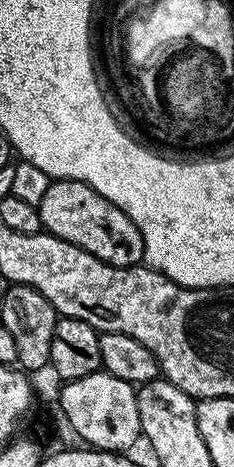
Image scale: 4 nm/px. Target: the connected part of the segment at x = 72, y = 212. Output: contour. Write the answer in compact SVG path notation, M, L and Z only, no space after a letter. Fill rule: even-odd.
M76 179L51 181L38 208L46 234L61 237L114 267L138 267L144 262L143 238L137 225L89 184Z

